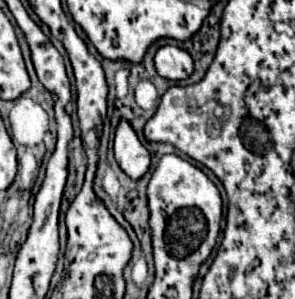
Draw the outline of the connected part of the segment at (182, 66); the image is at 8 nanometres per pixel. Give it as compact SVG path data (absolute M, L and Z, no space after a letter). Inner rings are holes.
M160 47L156 57L154 57L158 75L162 75L164 79L172 79L172 81L180 81L192 75L194 71L194 61L192 57L178 47Z

